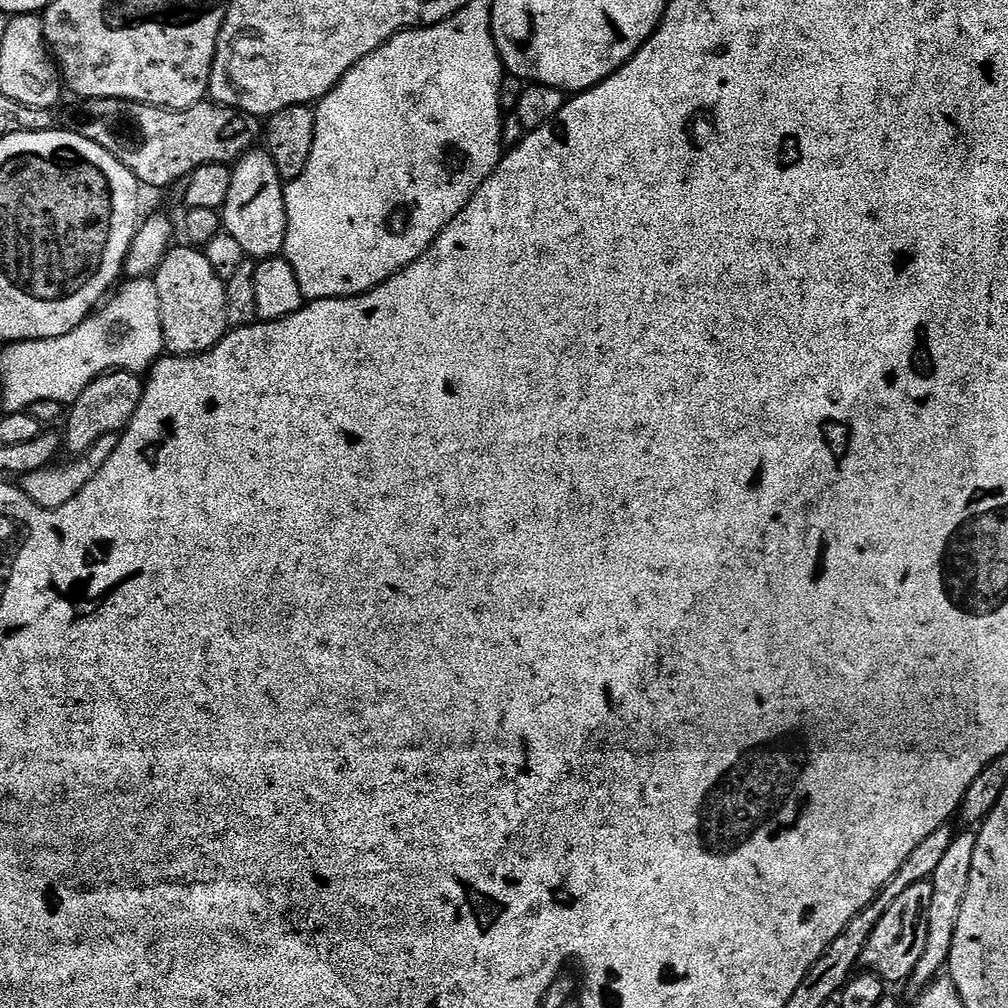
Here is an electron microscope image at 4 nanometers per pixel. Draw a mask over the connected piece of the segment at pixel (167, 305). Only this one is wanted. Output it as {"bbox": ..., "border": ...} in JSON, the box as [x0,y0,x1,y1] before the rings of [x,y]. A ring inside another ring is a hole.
{"bbox":[154,246,229,356],"border":[[[191,246],[169,248],[166,258],[156,268],[154,279],[164,347],[169,353],[195,356],[197,352],[208,352],[229,331],[225,281],[214,274],[214,266],[210,266],[201,249]]]}

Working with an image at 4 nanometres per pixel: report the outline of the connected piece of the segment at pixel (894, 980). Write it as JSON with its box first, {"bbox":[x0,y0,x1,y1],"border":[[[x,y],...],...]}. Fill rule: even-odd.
{"bbox":[860,881,931,985],"border":[[[929,881],[918,882],[890,902],[890,910],[878,918],[878,926],[874,926],[870,940],[866,942],[866,950],[862,950],[860,964],[880,977],[885,985],[900,984],[903,980],[905,983],[911,977],[914,966],[918,966],[918,958],[922,958],[922,950],[926,948],[926,914],[931,893]]]}

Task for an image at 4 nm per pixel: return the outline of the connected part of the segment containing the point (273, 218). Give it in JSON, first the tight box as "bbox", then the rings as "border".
{"bbox":[222,150,286,261],"border":[[[264,150],[245,152],[231,165],[230,190],[222,209],[222,228],[242,246],[245,257],[257,261],[271,260],[284,251],[286,242],[285,181],[280,179],[278,166]]]}

